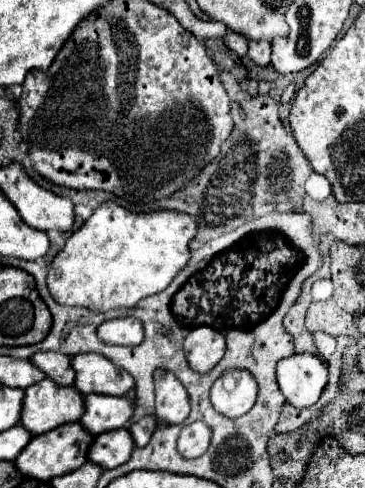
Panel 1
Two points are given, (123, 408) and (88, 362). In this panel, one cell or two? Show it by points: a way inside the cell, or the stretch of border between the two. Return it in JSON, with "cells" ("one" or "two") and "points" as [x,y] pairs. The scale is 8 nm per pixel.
{"cells":"two","points":[[85,396],[92,393],[113,395],[118,397],[130,395]]}

